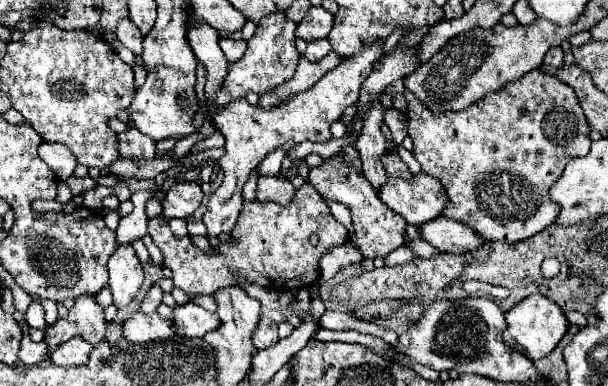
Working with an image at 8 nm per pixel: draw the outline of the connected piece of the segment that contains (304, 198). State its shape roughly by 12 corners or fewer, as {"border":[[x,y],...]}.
{"border":[[305,183],[287,207],[245,201],[231,243],[149,235],[191,299],[241,279],[295,291],[347,229]]}

